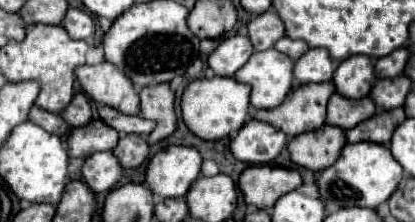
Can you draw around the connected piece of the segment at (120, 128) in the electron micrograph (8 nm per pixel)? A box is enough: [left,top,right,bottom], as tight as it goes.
[99,107,153,135]

